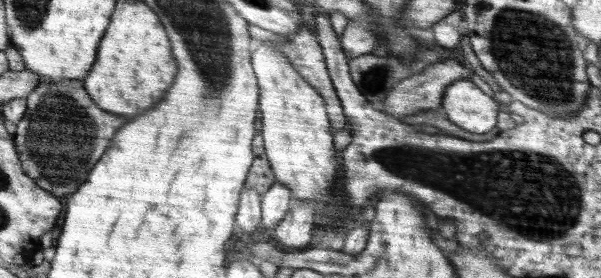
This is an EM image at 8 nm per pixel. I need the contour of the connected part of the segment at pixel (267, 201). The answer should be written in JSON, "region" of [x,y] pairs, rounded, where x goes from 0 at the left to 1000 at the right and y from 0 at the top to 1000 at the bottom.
{"region":[[[458,658],[448,687],[436,698],[434,827],[458,820],[469,799],[488,712],[486,687],[469,658]]]}

